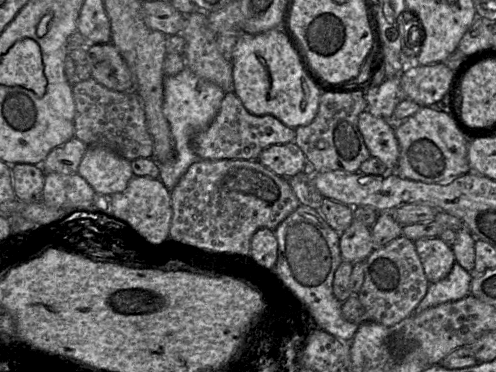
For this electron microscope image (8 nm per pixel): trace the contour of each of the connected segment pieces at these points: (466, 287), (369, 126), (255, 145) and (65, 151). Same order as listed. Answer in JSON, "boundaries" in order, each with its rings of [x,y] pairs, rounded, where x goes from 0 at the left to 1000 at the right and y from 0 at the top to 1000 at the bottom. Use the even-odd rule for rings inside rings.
{"boundaries":[[[[921,704],[891,753],[867,761],[861,785],[831,844],[845,844],[861,828],[927,806],[948,790],[954,737],[942,731]]],[[[742,293],[722,315],[722,341],[746,417],[768,430],[784,462],[796,462],[804,425],[796,331],[750,309]]],[[[472,247],[454,250],[444,293],[423,336],[387,376],[399,427],[520,430],[524,411],[554,387],[595,376],[595,347],[577,339],[548,309],[516,312],[502,304]]],[[[153,368],[105,401],[83,449],[91,465],[151,468],[179,392]]]]}

